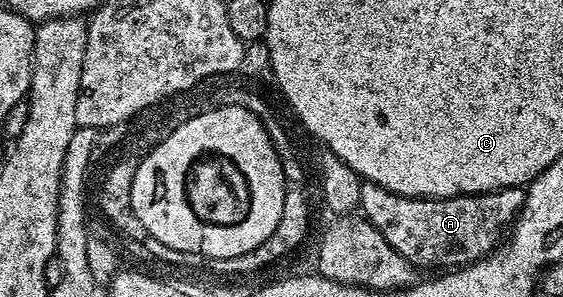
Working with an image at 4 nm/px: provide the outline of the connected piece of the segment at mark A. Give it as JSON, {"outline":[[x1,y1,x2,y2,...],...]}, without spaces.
{"outline":[[364,181,358,209,412,266,458,268,486,258,504,241,505,231,519,217,526,195,524,187,510,186,484,194,458,194,452,198,410,198,389,192,389,188,381,188,381,184]]}

